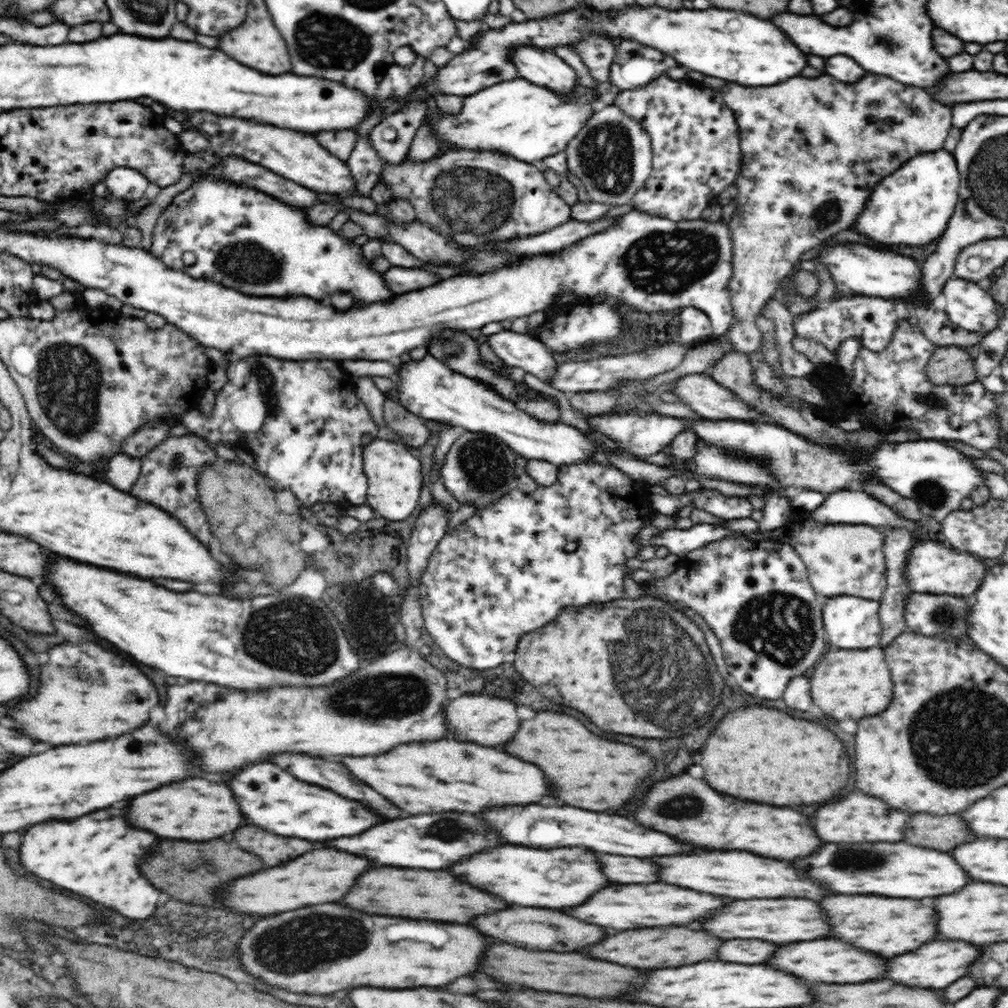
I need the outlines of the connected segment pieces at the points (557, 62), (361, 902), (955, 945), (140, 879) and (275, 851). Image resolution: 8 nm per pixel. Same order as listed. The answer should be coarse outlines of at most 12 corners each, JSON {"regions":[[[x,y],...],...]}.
{"regions":[[[522,45],[509,60],[526,78],[570,98],[578,80],[553,51]],[[370,870],[342,904],[470,924],[508,908],[448,872]],[[968,942],[924,944],[890,958],[890,978],[946,988],[968,974],[980,948]],[[124,802],[32,826],[26,870],[126,918],[160,892],[140,874],[158,838]],[[236,830],[234,840],[264,866],[280,866],[312,850],[298,838],[256,830]]]}

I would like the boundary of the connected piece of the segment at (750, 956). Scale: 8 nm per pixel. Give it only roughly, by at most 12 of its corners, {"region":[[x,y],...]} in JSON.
{"region":[[728,940],[718,956],[726,962],[764,964],[776,944]]}

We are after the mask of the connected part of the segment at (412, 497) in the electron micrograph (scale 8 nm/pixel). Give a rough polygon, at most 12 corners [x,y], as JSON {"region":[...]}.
{"region":[[388,439],[363,446],[366,504],[404,520],[422,488],[422,466]]}

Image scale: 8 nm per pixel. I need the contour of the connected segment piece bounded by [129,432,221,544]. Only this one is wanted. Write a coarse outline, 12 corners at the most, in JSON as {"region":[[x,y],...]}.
{"region":[[168,437],[140,458],[131,496],[212,538],[198,474],[221,461],[210,442]]}

